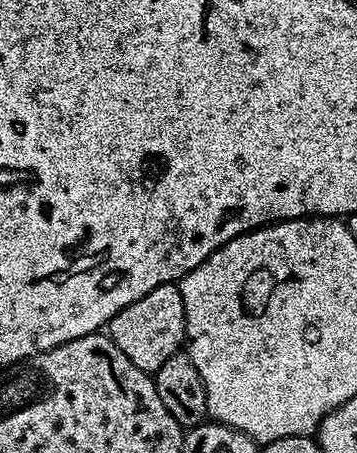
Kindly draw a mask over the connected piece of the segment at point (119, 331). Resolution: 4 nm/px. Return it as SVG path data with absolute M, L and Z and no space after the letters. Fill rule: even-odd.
M176 284L160 285L155 291L147 291L143 299L135 299L123 311L119 311L109 320L107 336L139 367L143 372L155 375L171 355L175 355L186 344L185 312L183 295Z

